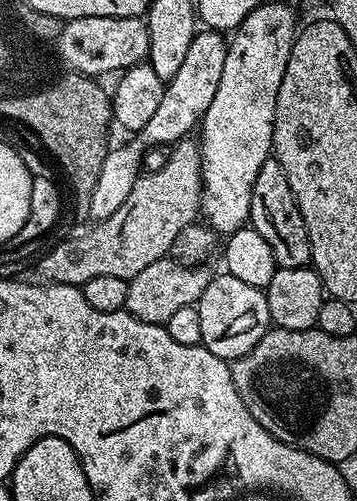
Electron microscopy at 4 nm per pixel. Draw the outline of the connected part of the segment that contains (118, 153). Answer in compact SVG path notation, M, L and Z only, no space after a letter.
M204 28L196 32L193 43L189 43L189 51L180 69L172 81L163 86L161 103L157 112L149 118L149 123L140 129L137 139L127 139L124 145L108 148L104 163L101 164L100 175L93 184L93 189L85 198L87 213L92 222L98 223L109 219L125 199L129 199L129 191L133 191L133 183L141 176L144 168L144 154L149 147L170 147L176 141L192 136L200 128L205 111L209 111L209 103L213 103L213 95L217 95L217 87L221 84L221 71L225 67L228 38L222 32Z

